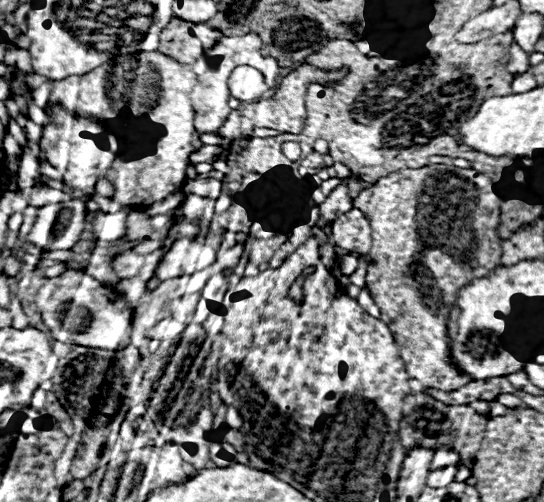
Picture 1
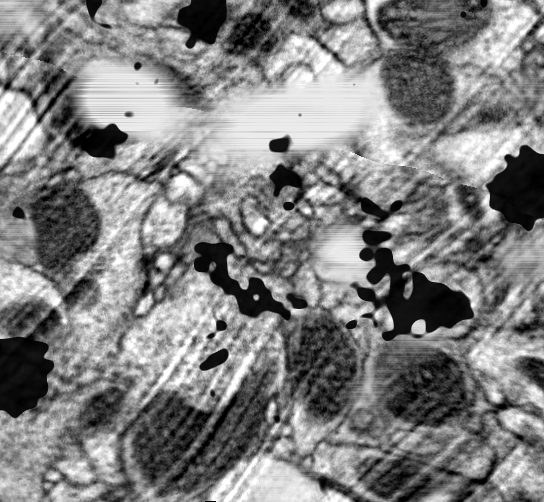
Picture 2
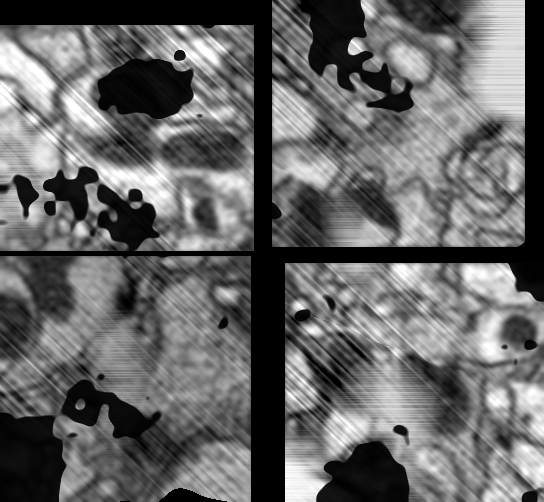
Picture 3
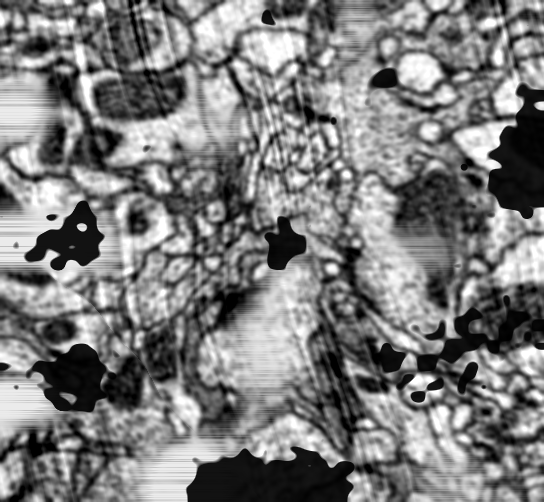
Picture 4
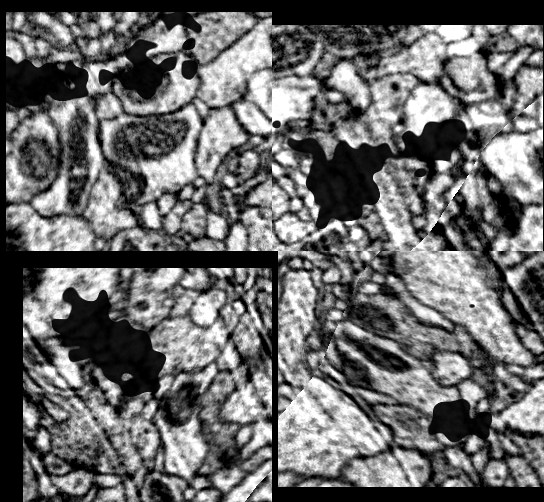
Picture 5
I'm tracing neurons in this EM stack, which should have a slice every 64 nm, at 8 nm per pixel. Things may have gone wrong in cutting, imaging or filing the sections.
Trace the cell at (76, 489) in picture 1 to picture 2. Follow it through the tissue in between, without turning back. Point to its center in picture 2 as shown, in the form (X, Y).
(481, 495)

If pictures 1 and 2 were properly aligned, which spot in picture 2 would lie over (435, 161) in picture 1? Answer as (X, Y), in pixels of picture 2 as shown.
(74, 174)

